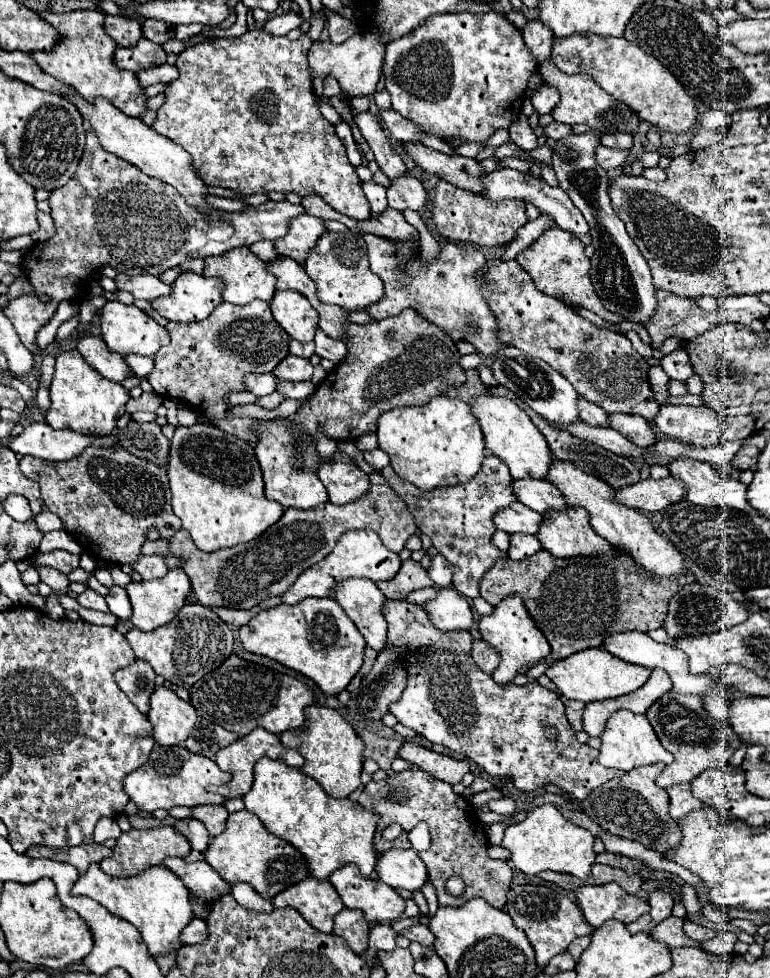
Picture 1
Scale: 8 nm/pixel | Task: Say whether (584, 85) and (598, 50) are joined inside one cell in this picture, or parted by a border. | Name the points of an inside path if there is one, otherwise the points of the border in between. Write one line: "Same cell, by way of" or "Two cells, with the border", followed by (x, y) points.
Two cells, with the border (550, 59), (565, 74), (585, 73), (591, 75), (593, 80), (607, 94), (630, 106), (638, 113), (639, 118), (642, 118), (642, 120)

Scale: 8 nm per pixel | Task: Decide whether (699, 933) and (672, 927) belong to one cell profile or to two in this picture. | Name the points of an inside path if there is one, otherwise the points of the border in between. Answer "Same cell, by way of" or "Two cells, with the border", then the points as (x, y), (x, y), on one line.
Two cells, with the border (684, 920), (683, 930), (685, 931), (685, 934), (689, 938), (692, 938), (693, 940), (696, 940), (697, 942), (701, 943)

